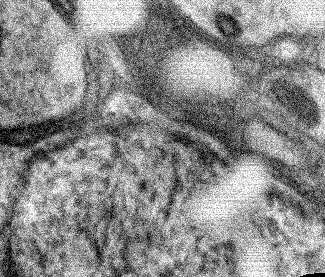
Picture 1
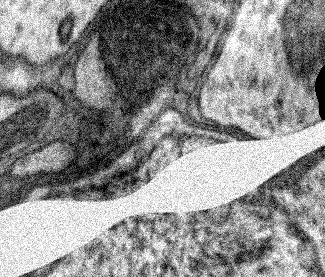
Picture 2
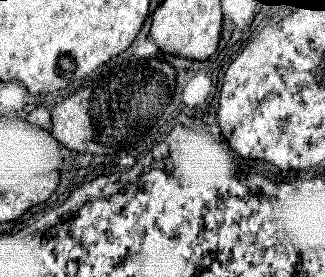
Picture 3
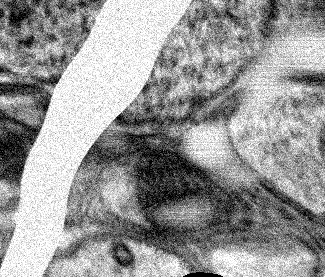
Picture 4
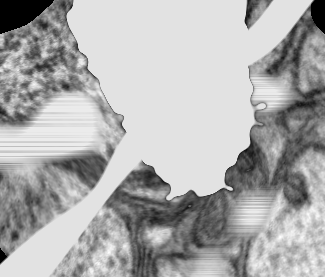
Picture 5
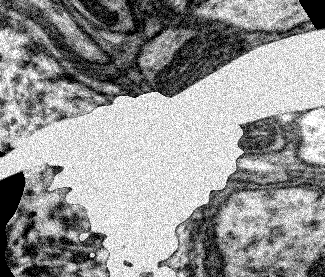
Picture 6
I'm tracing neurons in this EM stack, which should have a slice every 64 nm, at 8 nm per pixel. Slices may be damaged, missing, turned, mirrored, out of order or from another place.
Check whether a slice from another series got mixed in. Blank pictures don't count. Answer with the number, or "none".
none

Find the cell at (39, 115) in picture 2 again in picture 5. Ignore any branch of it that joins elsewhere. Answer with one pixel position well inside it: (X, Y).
(323, 58)

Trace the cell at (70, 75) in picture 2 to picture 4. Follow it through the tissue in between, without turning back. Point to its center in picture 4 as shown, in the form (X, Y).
(96, 208)

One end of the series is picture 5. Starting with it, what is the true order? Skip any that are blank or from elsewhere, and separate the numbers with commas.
5, 3, 6, 1, 4, 2

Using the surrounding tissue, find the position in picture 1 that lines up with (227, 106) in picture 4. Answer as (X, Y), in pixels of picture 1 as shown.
(81, 119)

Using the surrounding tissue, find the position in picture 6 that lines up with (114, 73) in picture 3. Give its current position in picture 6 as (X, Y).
(210, 36)

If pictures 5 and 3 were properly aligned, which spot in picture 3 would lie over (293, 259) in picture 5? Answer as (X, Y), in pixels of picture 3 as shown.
(96, 10)

